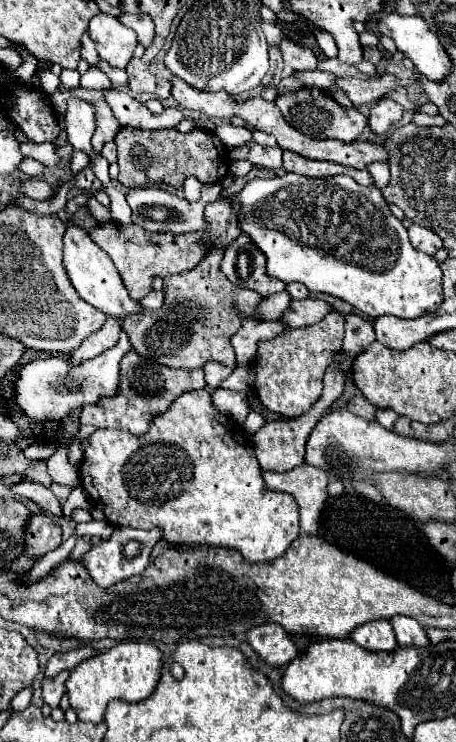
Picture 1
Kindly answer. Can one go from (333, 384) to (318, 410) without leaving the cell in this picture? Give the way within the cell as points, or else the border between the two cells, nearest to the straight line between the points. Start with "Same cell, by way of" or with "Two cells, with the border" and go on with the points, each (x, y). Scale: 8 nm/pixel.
Same cell, by way of (328, 398)

